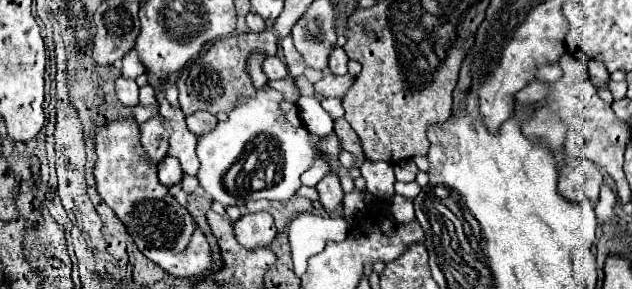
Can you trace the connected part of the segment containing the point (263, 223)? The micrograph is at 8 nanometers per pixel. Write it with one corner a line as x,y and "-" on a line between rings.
246,213
232,223
234,237
244,249
266,247
276,235
276,227
268,213

